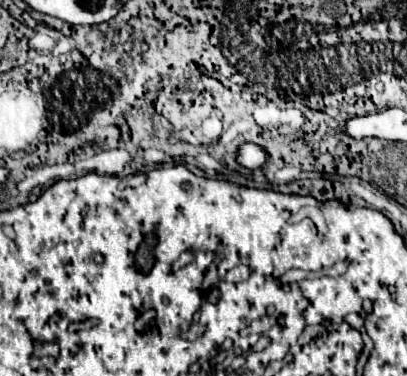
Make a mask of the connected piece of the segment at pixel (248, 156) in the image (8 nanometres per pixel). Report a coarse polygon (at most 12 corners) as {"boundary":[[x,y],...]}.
{"boundary":[[255,142],[237,150],[237,164],[259,170],[269,162],[269,154]]}

